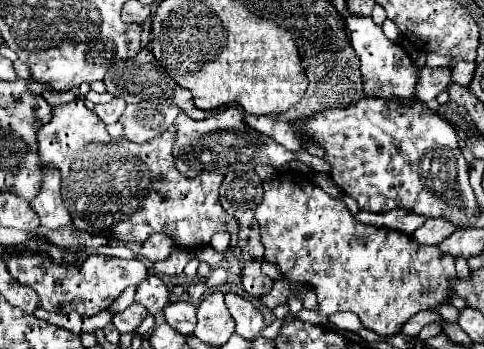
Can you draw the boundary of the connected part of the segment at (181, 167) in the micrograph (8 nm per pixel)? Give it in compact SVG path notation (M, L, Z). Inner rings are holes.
M227 106L221 112L215 112L207 116L205 120L191 120L185 112L179 114L175 120L177 128L177 138L173 144L173 156L175 156L175 166L185 178L193 178L205 170L217 170L221 174L229 172L239 172L241 168L257 168L257 166L273 166L279 168L285 162L303 162L311 166L315 172L331 172L331 166L317 156L311 156L305 150L291 152L285 150L285 146L277 144L273 138L259 134L257 130L245 126L243 122L243 110L239 106Z

